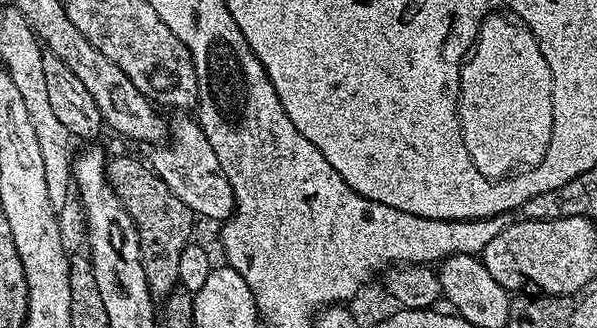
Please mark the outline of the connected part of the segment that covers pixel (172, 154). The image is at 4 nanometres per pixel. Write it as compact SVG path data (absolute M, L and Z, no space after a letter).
M190 115L175 117L178 118L168 129L168 143L155 148L158 150L148 157L149 164L158 177L168 183L172 195L187 205L191 213L217 223L225 222L236 211L228 175L224 175L224 167L220 167L220 159L216 159L216 151L212 151L212 143L208 143L197 120Z

